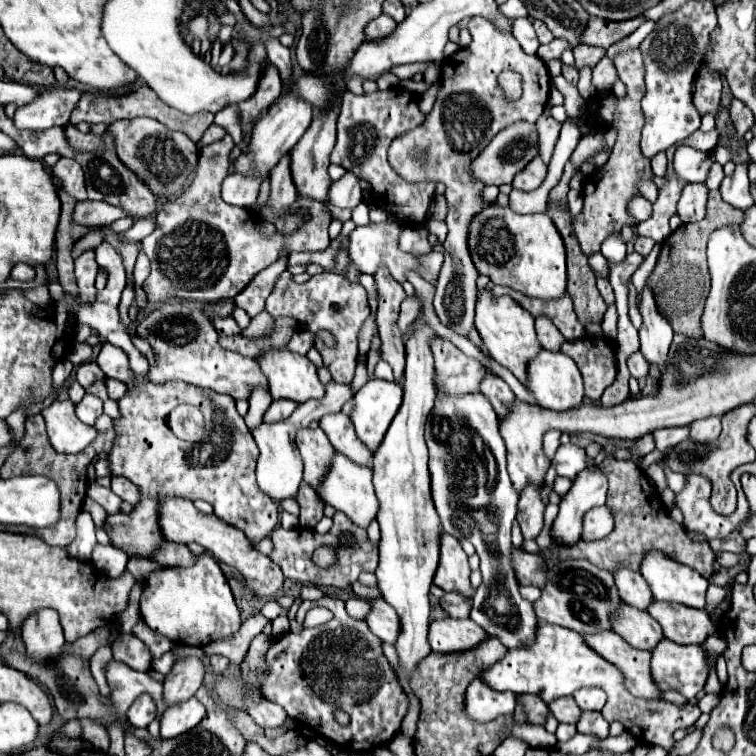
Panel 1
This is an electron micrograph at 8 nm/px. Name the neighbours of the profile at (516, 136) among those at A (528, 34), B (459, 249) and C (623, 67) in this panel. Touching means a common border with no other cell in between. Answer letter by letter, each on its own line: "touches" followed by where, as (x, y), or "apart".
A: apart
B: touches (489, 143)
C: apart

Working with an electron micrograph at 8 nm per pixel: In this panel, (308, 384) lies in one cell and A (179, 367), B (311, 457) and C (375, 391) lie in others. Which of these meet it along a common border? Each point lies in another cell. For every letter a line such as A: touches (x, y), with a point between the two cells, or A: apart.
A: touches (263, 373)
B: apart
C: apart

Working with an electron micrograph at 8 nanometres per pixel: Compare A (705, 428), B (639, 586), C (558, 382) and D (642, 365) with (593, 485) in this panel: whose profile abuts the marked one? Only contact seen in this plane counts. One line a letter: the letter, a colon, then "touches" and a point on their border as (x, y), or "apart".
A: apart
B: apart
C: apart
D: apart

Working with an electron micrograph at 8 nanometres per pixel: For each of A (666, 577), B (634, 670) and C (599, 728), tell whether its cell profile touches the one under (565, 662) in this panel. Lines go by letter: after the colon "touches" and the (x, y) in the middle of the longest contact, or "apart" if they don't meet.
A: apart
B: touches (620, 671)
C: touches (604, 717)

